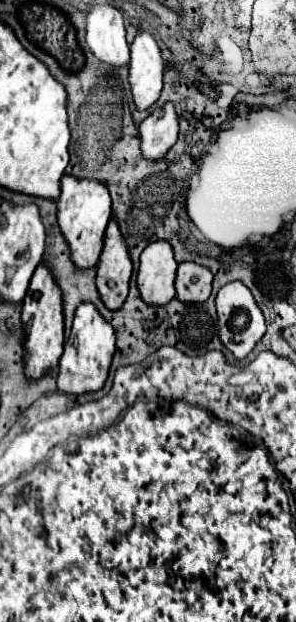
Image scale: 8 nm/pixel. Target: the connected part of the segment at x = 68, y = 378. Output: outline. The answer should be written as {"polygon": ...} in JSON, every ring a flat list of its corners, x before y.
{"polygon":[[84,301,76,309,72,335,64,347,64,353,58,363,58,389,70,395,82,395,86,391,102,389,108,369,114,357,114,329,106,323,106,319,98,313,94,303]]}

